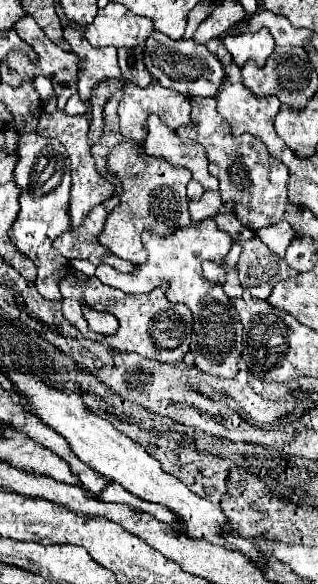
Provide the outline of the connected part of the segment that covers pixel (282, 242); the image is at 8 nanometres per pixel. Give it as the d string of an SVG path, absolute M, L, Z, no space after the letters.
M279 222L273 226L261 228L261 230L257 230L257 236L261 238L261 242L265 242L269 246L269 250L279 254L281 258L285 256L289 242L295 238L295 234L293 234L293 230L289 230L287 222Z

